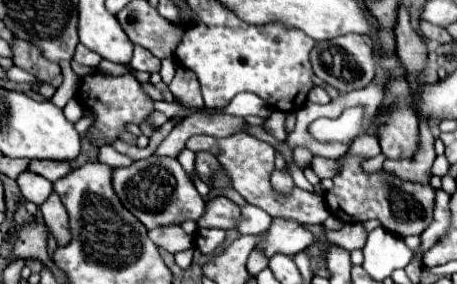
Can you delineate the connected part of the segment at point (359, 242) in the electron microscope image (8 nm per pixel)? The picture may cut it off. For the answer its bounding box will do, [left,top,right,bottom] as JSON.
[323,222,367,250]

